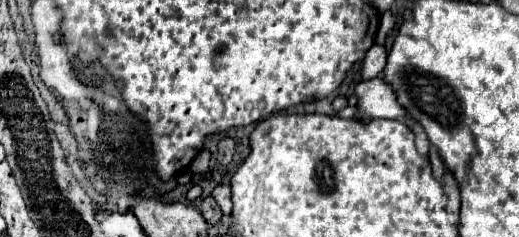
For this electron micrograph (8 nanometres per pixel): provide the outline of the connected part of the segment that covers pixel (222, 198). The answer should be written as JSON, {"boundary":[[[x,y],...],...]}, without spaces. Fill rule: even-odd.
{"boundary":[[[217,186],[213,190],[213,198],[217,200],[219,208],[223,214],[231,214],[231,208],[233,208],[233,202],[231,202],[231,186]]]}

